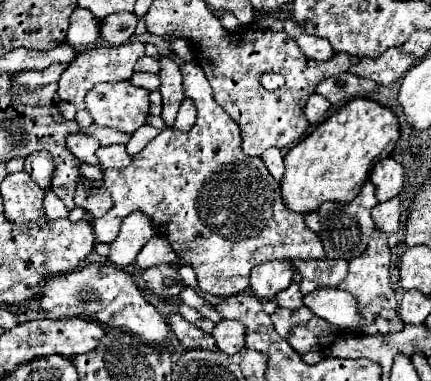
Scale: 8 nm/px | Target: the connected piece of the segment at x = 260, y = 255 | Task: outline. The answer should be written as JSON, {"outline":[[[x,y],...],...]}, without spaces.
{"outline":[[[196,62],[182,64],[180,70],[184,78],[184,94],[192,98],[198,106],[198,120],[188,132],[180,132],[176,128],[162,130],[146,148],[142,148],[134,156],[130,166],[120,170],[108,168],[104,172],[104,186],[112,194],[114,206],[106,216],[96,218],[92,222],[98,242],[106,244],[114,242],[122,220],[128,214],[140,210],[152,218],[156,232],[168,238],[180,262],[194,266],[194,272],[198,276],[198,286],[202,288],[202,292],[216,296],[242,294],[250,286],[248,284],[250,270],[266,260],[278,260],[278,258],[324,260],[326,254],[318,234],[304,224],[302,214],[296,214],[294,210],[288,210],[284,206],[280,184],[270,176],[264,162],[260,158],[252,158],[242,152],[240,128],[214,100],[204,70]]]}

